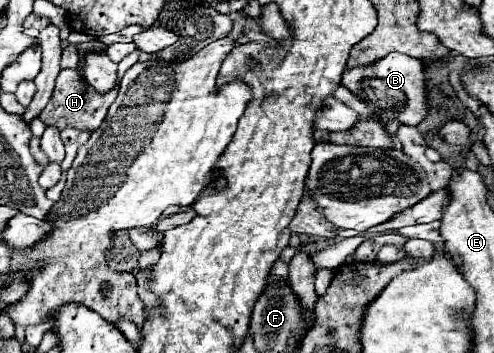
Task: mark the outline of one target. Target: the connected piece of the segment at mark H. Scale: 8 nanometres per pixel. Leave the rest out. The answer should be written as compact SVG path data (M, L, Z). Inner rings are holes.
M65 68L59 72L57 84L53 90L53 98L49 100L49 106L45 106L45 110L41 110L39 118L45 126L57 126L57 130L63 130L65 126L73 126L77 130L93 132L105 120L109 106L117 98L117 88L119 86L115 86L109 94L97 94L97 90L93 90L93 86L89 86L89 82L85 82L85 78L79 74L77 68Z

